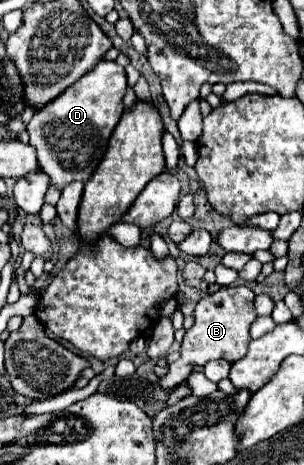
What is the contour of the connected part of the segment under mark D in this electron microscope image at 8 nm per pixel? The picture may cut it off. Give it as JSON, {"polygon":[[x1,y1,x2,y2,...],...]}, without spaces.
{"polygon":[[100,60,88,74,34,114,34,118,28,122,30,144,38,152,38,168,48,174,50,186,62,190,74,180,90,180,108,148,110,134,124,112,124,92,124,68,116,62]]}

